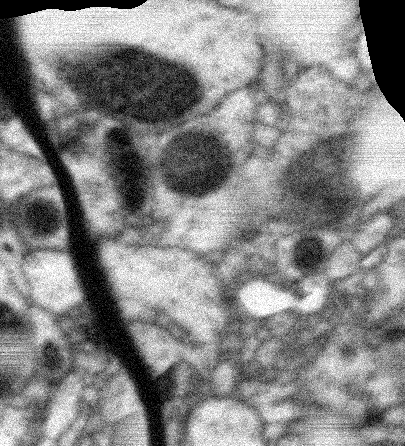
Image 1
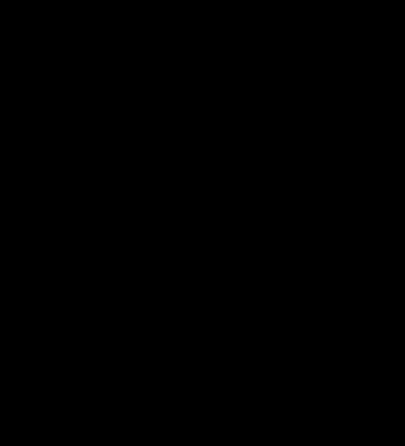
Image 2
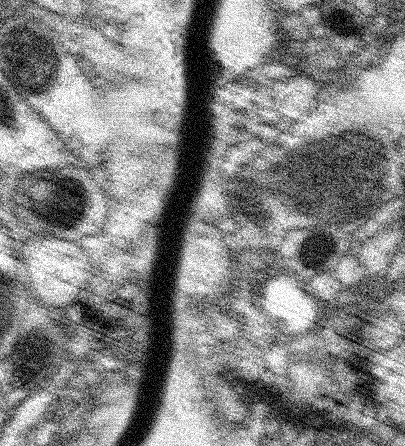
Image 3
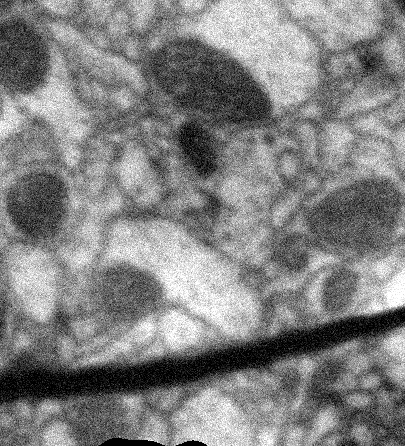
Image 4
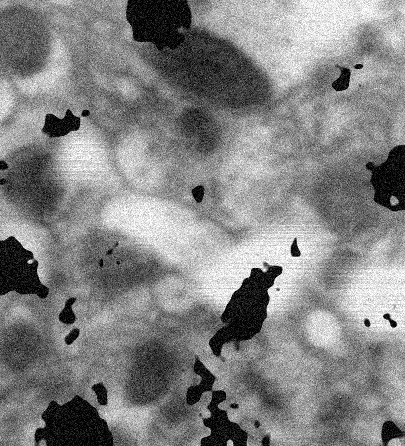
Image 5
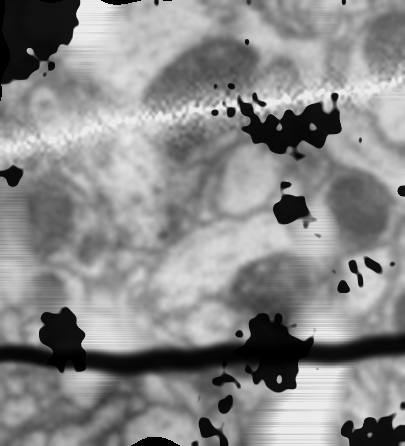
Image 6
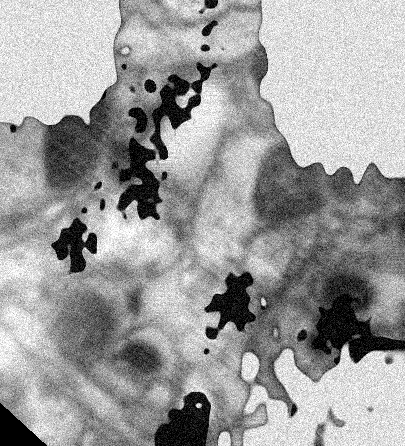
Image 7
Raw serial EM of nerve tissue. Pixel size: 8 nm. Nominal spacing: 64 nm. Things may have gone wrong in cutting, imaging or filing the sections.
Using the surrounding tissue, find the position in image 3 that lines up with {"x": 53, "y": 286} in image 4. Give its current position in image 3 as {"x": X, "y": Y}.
{"x": 75, "y": 273}

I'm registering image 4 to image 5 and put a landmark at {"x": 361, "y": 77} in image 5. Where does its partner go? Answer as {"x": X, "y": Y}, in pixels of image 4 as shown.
{"x": 365, "y": 101}

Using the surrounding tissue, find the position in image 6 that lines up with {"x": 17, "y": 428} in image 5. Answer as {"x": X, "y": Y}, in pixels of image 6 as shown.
{"x": 373, "y": 410}

